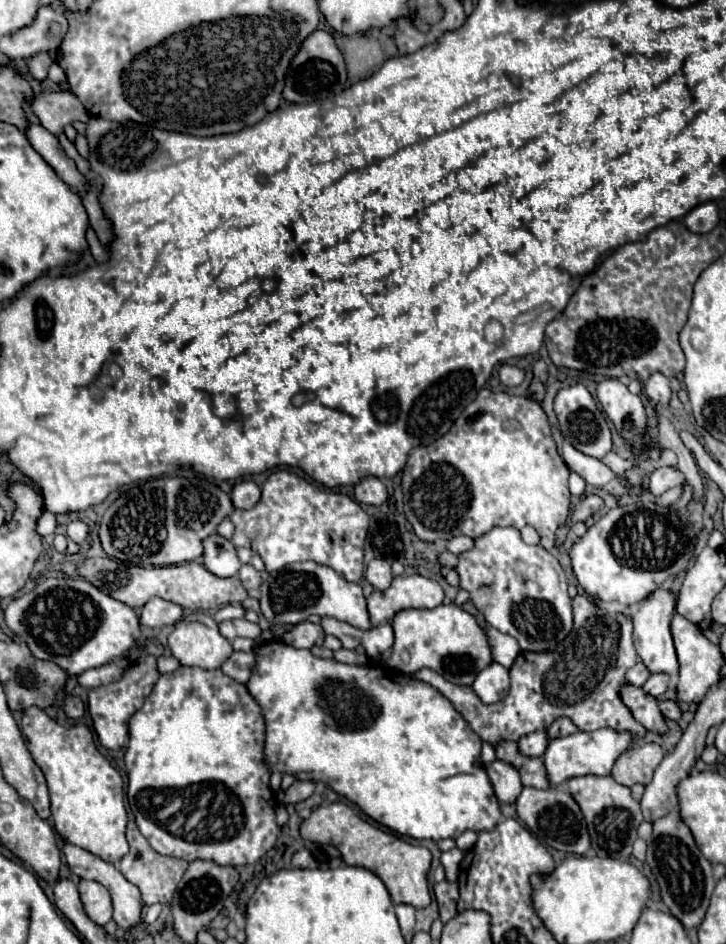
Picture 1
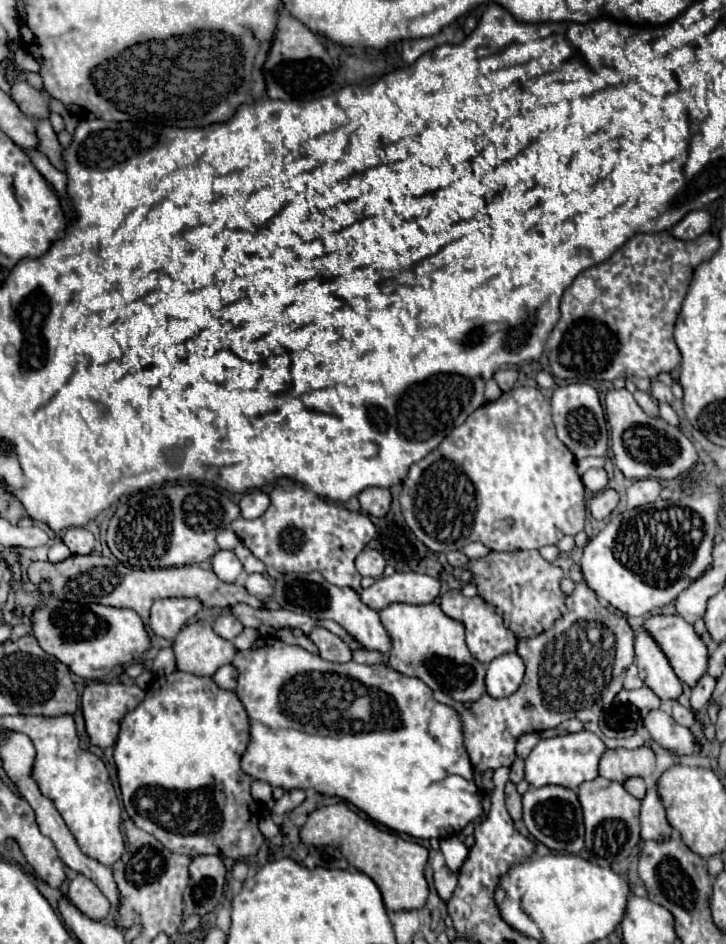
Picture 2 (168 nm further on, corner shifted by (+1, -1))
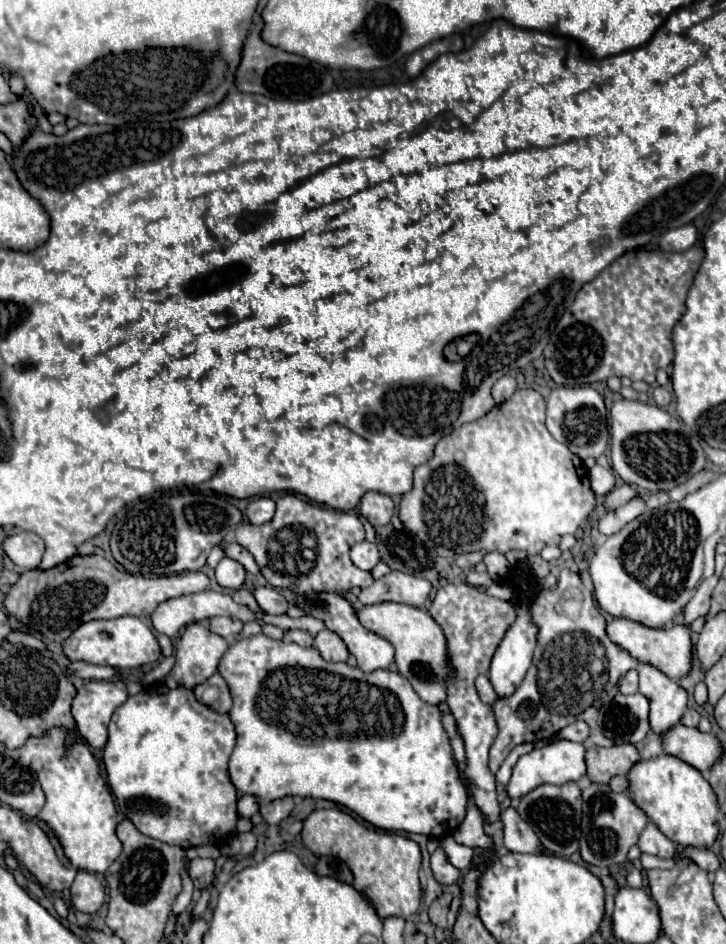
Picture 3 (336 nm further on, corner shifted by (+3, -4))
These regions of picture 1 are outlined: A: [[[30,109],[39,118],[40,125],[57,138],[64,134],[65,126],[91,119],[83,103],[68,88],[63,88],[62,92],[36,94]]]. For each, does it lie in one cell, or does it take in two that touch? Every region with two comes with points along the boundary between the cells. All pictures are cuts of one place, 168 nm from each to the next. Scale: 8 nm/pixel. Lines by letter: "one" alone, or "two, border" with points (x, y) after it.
A: one

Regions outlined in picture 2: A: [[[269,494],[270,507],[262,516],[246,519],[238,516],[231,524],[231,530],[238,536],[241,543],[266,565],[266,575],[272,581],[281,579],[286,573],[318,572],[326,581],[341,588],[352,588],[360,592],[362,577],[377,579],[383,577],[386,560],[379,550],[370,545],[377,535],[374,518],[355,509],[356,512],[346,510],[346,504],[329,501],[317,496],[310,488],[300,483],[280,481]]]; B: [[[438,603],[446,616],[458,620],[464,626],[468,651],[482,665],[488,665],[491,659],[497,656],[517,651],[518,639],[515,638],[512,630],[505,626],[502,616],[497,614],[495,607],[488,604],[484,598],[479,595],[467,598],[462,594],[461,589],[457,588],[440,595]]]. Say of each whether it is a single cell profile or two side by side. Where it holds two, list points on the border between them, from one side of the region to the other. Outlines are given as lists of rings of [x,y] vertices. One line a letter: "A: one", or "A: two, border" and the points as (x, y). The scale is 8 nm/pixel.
A: two, border (370, 545), (354, 559), (355, 569), (362, 576)
B: one

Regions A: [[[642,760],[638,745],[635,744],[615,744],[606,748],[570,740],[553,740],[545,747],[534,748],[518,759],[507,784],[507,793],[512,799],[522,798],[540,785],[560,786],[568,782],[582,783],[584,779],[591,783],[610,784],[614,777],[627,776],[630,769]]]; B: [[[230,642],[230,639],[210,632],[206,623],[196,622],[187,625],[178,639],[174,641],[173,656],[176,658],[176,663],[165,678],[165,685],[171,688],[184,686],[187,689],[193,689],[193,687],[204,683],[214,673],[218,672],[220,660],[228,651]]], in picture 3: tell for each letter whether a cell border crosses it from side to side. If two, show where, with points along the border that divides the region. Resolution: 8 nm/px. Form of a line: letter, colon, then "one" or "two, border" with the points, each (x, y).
A: two, border (588, 745), (584, 756), (586, 765), (585, 778)
B: one

